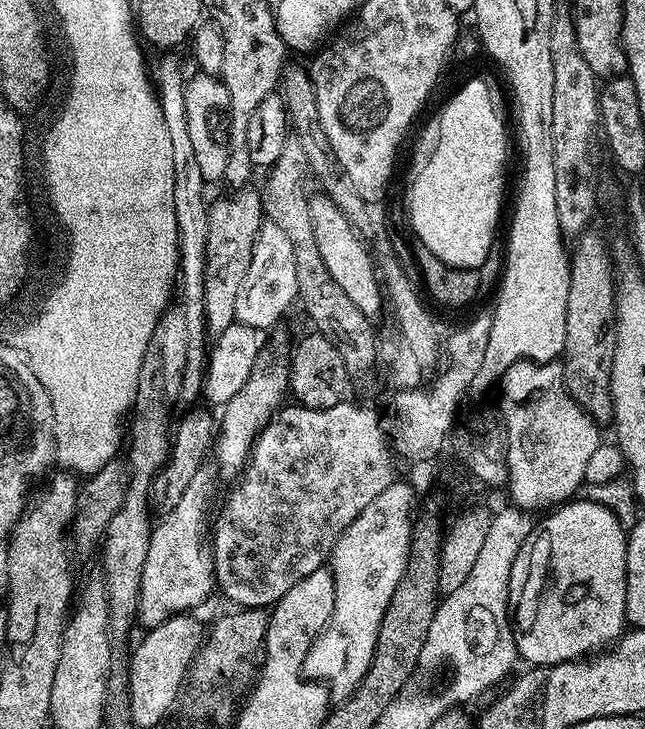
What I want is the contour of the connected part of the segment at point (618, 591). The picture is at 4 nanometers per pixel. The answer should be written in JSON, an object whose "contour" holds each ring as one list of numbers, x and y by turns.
{"contour":[[573,498,545,516,522,542,510,572,508,606,519,659,532,666,587,657,615,644,626,631,625,526,606,506,585,498]]}

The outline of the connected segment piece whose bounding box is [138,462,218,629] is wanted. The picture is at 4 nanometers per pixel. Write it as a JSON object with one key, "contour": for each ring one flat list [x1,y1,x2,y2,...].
{"contour":[[205,462,194,474,194,478,186,485,186,491,178,506,167,509,164,521,157,523,152,530,150,550,146,550,146,566,142,566,142,582,140,583,140,602,138,605,138,620,145,629,157,628,171,616,191,613,211,592,214,592,214,576,210,571,209,561,206,559,206,533,210,528,210,514,212,498,216,494,216,480,218,469,215,463]]}

